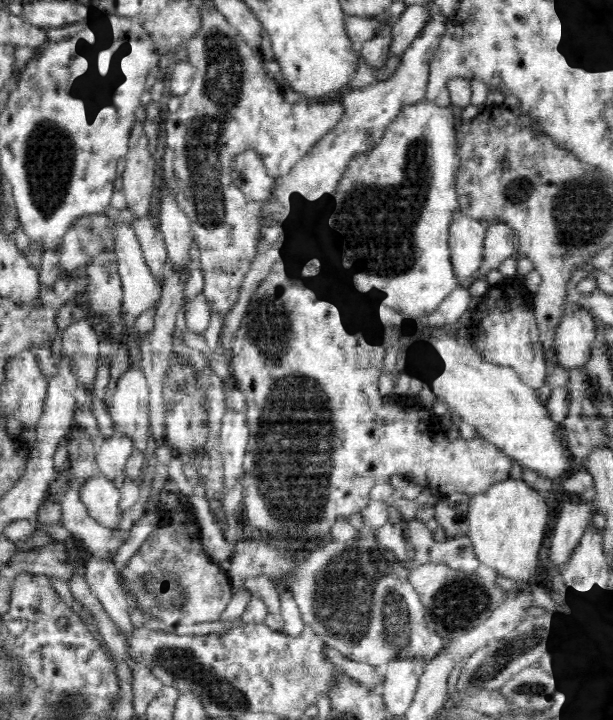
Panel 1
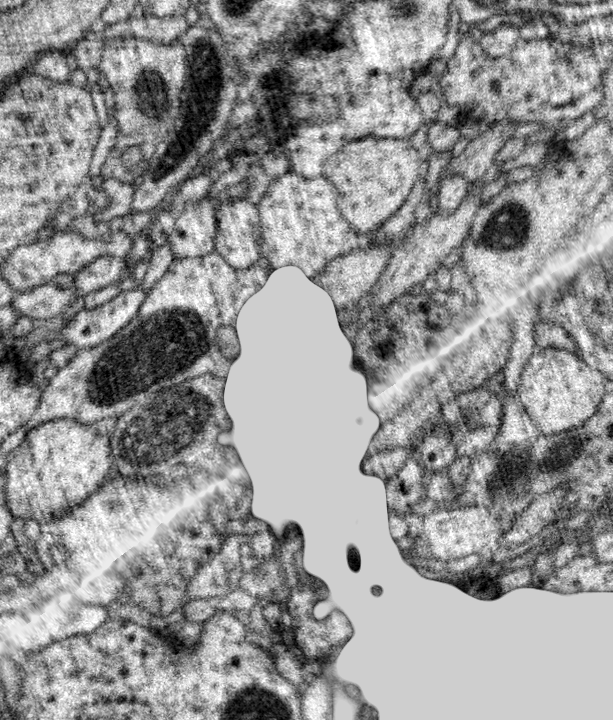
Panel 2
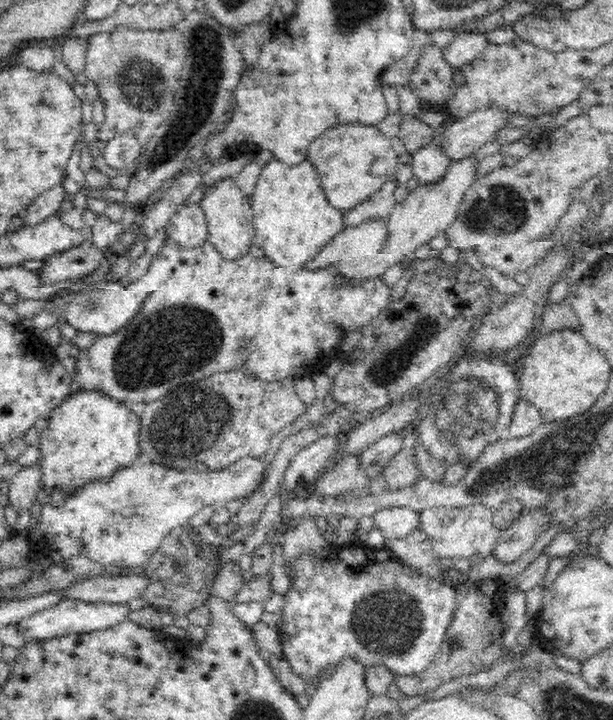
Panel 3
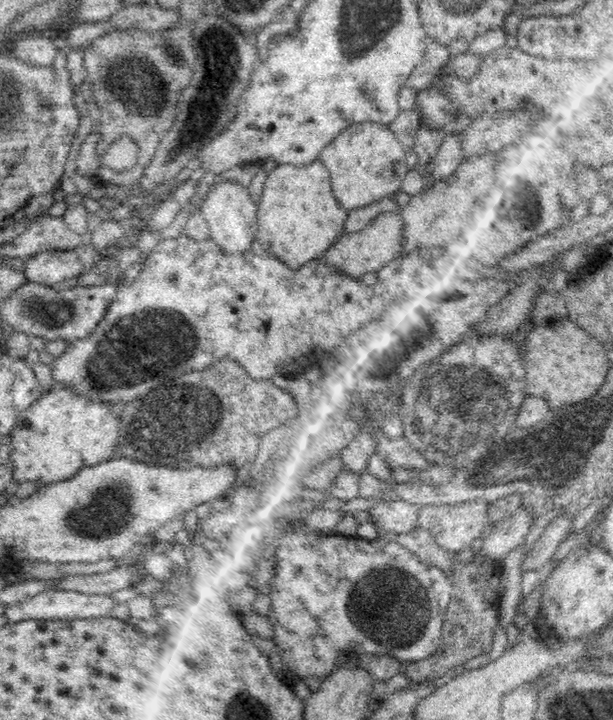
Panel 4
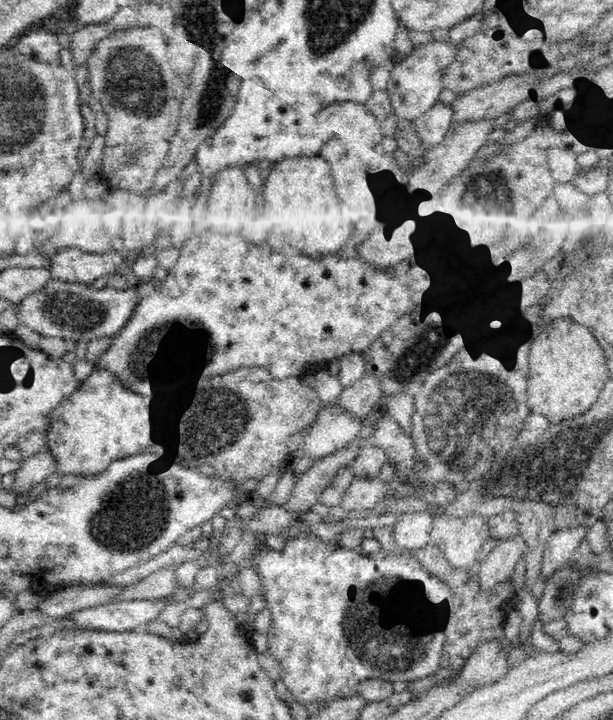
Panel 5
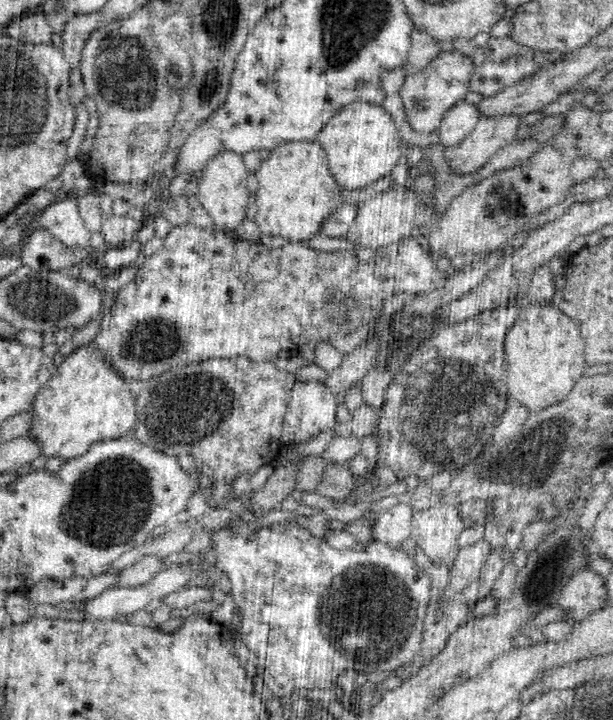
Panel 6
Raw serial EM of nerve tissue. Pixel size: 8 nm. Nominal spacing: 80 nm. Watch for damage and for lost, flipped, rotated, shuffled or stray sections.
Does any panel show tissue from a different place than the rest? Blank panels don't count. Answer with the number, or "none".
1

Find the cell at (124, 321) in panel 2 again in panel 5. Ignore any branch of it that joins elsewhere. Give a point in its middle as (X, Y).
(64, 310)

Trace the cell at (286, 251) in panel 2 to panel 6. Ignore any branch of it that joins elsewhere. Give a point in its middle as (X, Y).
(296, 191)

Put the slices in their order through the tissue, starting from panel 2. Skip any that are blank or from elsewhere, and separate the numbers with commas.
2, 3, 4, 5, 6

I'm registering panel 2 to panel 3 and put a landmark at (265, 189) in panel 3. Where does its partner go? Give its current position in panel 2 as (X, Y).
(270, 194)

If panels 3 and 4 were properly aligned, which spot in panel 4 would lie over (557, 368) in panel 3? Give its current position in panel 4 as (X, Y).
(561, 362)

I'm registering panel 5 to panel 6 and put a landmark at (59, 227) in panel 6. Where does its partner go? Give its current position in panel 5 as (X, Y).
(79, 232)

